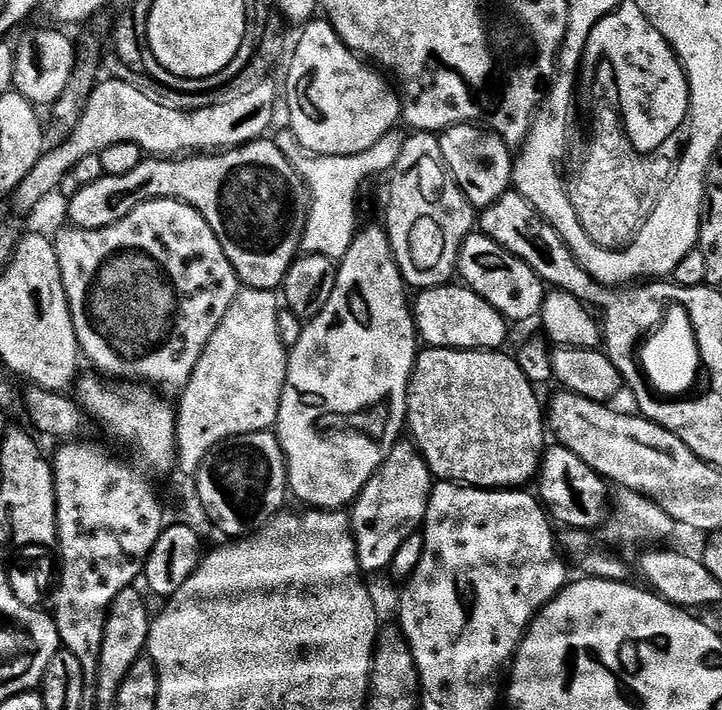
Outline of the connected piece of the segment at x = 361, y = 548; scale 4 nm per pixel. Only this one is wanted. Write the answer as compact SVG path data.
M401 439L390 450L382 466L366 482L350 508L352 532L356 536L356 553L360 571L365 574L391 569L394 554L406 542L417 535L428 512L428 500L432 496L434 477L416 445L411 439Z

